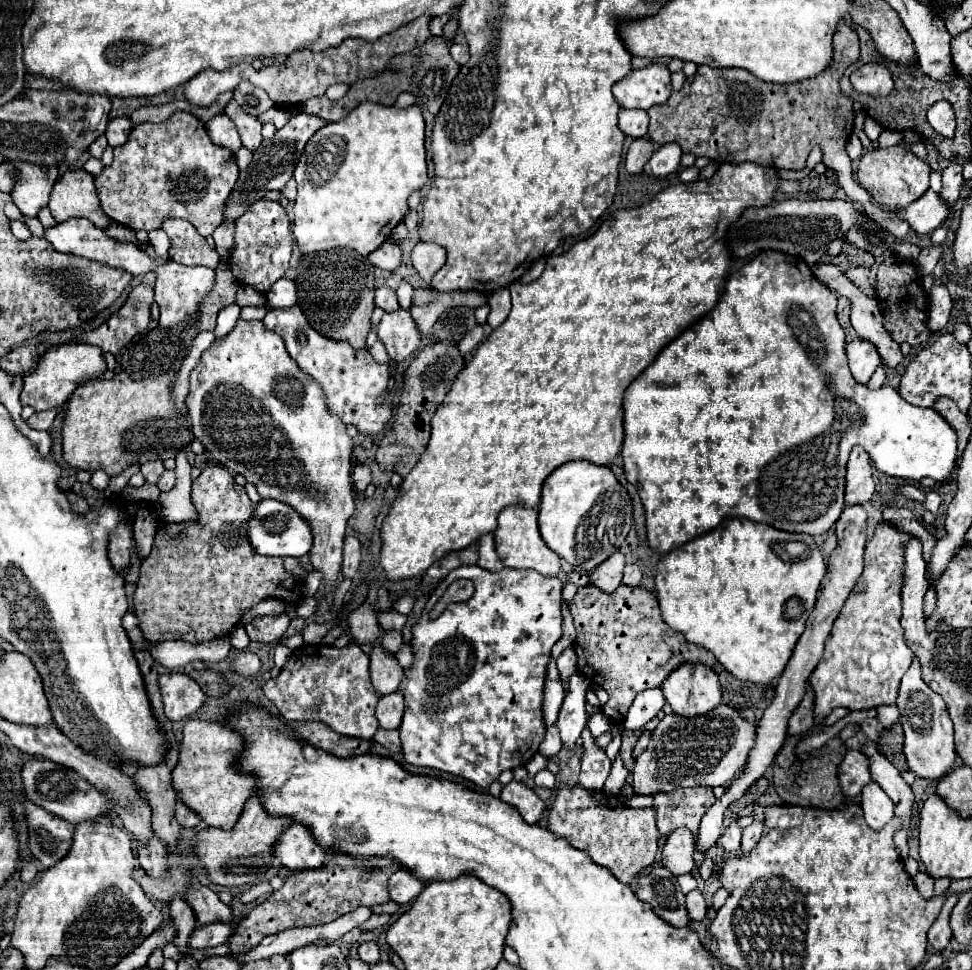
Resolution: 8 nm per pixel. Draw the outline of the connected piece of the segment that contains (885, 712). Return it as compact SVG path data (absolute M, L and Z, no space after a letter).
M880 705L876 709L876 713L878 713L876 719L878 719L878 723L882 727L892 727L896 723L896 719L898 719L898 709L894 705Z

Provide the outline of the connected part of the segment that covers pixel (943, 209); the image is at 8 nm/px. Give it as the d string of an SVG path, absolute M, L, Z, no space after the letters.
M928 189L920 199L910 203L906 209L896 209L894 213L898 219L906 221L918 235L924 235L944 225L944 221L950 215L950 207L940 197L940 193Z

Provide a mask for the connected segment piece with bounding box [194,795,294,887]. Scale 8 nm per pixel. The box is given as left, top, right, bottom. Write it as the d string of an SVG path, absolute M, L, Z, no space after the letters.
M252 795L244 805L238 823L230 831L206 827L196 835L194 839L196 853L200 855L202 865L208 869L212 883L224 887L260 883L266 881L266 873L270 867L278 867L278 859L272 859L274 845L280 839L282 831L286 831L286 827L292 823L294 823L292 817L274 817L268 811L264 811L264 805L260 803L260 795Z

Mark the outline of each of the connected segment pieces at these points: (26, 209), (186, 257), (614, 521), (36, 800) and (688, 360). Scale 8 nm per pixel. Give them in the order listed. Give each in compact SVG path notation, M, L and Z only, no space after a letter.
M26 161L14 163L20 171L20 181L16 183L12 201L28 217L38 217L40 209L48 205L48 197L54 181L58 179L58 167L38 167Z
M166 219L162 229L172 241L170 259L182 265L206 265L210 269L216 269L218 263L226 261L186 219Z
M570 461L548 475L542 487L538 525L546 545L580 571L590 571L620 549L632 527L632 501L608 467Z
M32 759L22 767L22 785L24 795L38 807L50 811L52 815L70 821L72 825L84 819L96 819L98 815L108 811L108 801L104 795L98 795L98 789L92 787L86 779L82 779L76 771L62 767L58 763L46 759Z
M764 251L744 267L734 273L716 303L716 307L706 313L698 323L688 327L680 337L676 337L668 347L660 351L660 355L646 367L646 371L636 377L630 387L624 391L624 443L622 443L622 459L626 479L638 487L638 495L646 509L646 531L648 545L658 553L668 553L690 539L696 539L708 531L712 531L726 517L746 517L758 523L766 523L774 529L790 531L790 533L808 533L822 535L826 533L840 517L844 509L844 473L846 461L852 447L860 445L870 455L870 461L878 471L902 477L902 479L922 479L930 477L938 483L952 481L954 463L956 463L956 433L954 429L934 411L910 405L900 397L900 393L892 387L880 387L878 391L870 391L868 387L854 381L846 351L844 351L844 331L836 319L836 295L826 289L812 275L804 259L780 253L780 251Z

